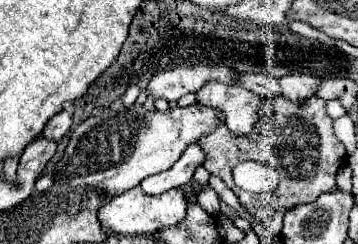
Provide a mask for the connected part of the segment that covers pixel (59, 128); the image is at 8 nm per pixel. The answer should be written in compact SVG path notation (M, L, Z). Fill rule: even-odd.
M63 110L63 112L59 112L57 116L53 116L47 122L47 126L41 132L41 136L51 138L51 140L59 140L61 136L65 136L69 132L69 128L71 128L71 114L67 110Z

